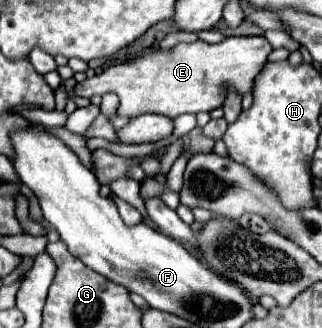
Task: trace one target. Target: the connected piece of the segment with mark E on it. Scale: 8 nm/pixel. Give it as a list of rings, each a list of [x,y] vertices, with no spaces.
[[[228,36],[218,44],[196,40],[192,44],[178,44],[172,52],[146,50],[130,62],[114,64],[102,74],[76,84],[76,94],[92,98],[94,94],[104,96],[114,92],[120,98],[118,116],[128,118],[140,114],[164,114],[176,118],[180,114],[212,112],[224,104],[228,92],[240,96],[252,92],[254,78],[268,62],[270,52],[272,46],[264,36]]]

